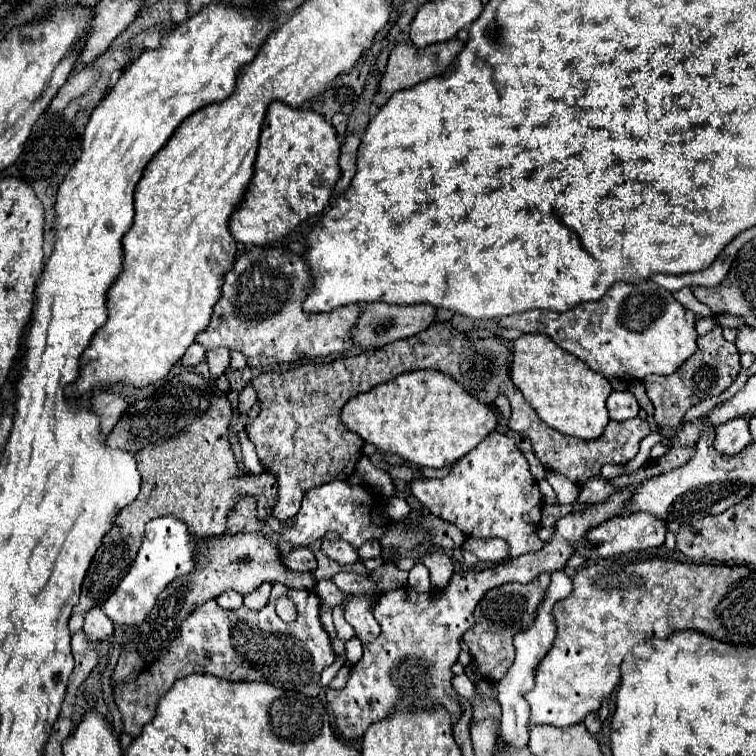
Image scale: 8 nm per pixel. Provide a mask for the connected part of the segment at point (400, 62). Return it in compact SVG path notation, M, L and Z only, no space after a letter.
M454 37L454 39L448 39L448 41L442 41L442 43L434 43L430 47L424 47L424 49L416 49L414 45L398 45L392 53L390 53L390 59L388 59L388 67L386 67L386 73L380 81L380 89L374 97L374 103L376 105L384 105L396 91L402 91L402 89L410 89L414 85L418 85L420 81L426 81L430 77L436 77L436 75L442 75L450 63L458 57L458 53L464 49L464 43Z

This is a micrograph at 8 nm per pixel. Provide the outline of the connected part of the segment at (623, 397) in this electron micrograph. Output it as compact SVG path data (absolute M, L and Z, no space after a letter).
M612 391L608 401L608 413L614 421L626 421L638 415L638 401L630 391Z

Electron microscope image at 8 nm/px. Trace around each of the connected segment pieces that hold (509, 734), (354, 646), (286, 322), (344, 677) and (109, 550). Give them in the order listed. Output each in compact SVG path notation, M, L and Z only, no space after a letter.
M554 571L552 581L548 585L548 591L546 591L540 607L536 609L534 625L514 637L516 659L514 659L512 667L508 669L508 673L504 675L504 679L500 683L496 683L496 687L498 687L498 703L502 707L502 725L500 725L502 753L514 753L514 751L520 751L520 747L528 745L530 707L528 707L528 701L524 699L524 693L530 691L530 687L536 683L536 667L538 667L540 659L544 659L544 655L550 651L550 645L552 645L552 641L556 637L556 623L554 623L552 609L560 599L568 597L570 593L572 593L572 579L564 571Z
M356 639L346 641L346 663L354 665L360 661L360 657L362 657L362 643Z
M254 247L242 253L232 271L224 277L222 297L214 307L212 323L206 331L202 331L196 341L206 347L206 351L228 347L234 351L242 351L248 357L250 367L268 367L272 363L292 363L298 359L314 359L330 353L344 353L352 349L352 327L360 317L362 307L356 303L344 305L330 313L306 313L302 309L306 295L312 291L312 275L302 255L296 255L284 247Z
M344 665L337 673L336 677L330 682L328 685L329 688L332 689L342 689L350 676L351 668L347 665Z
M192 371L174 375L152 395L132 403L114 431L106 437L110 447L132 451L142 473L142 491L116 517L108 535L104 535L92 565L82 583L82 595L74 613L86 613L102 605L120 579L132 567L144 537L144 525L160 515L176 515L196 533L196 537L220 537L226 527L226 515L244 495L254 495L260 503L260 519L270 515L276 499L276 477L272 473L242 473L232 453L228 433L234 405L216 391L216 379Z

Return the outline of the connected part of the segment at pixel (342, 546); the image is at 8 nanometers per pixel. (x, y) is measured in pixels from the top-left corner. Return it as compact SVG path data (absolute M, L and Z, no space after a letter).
M324 539L320 549L322 549L322 553L324 553L326 557L334 559L334 561L340 563L340 565L350 565L350 563L356 563L356 561L358 561L356 549L354 549L352 545L348 545L348 543L344 543L342 539L336 539L336 541Z

